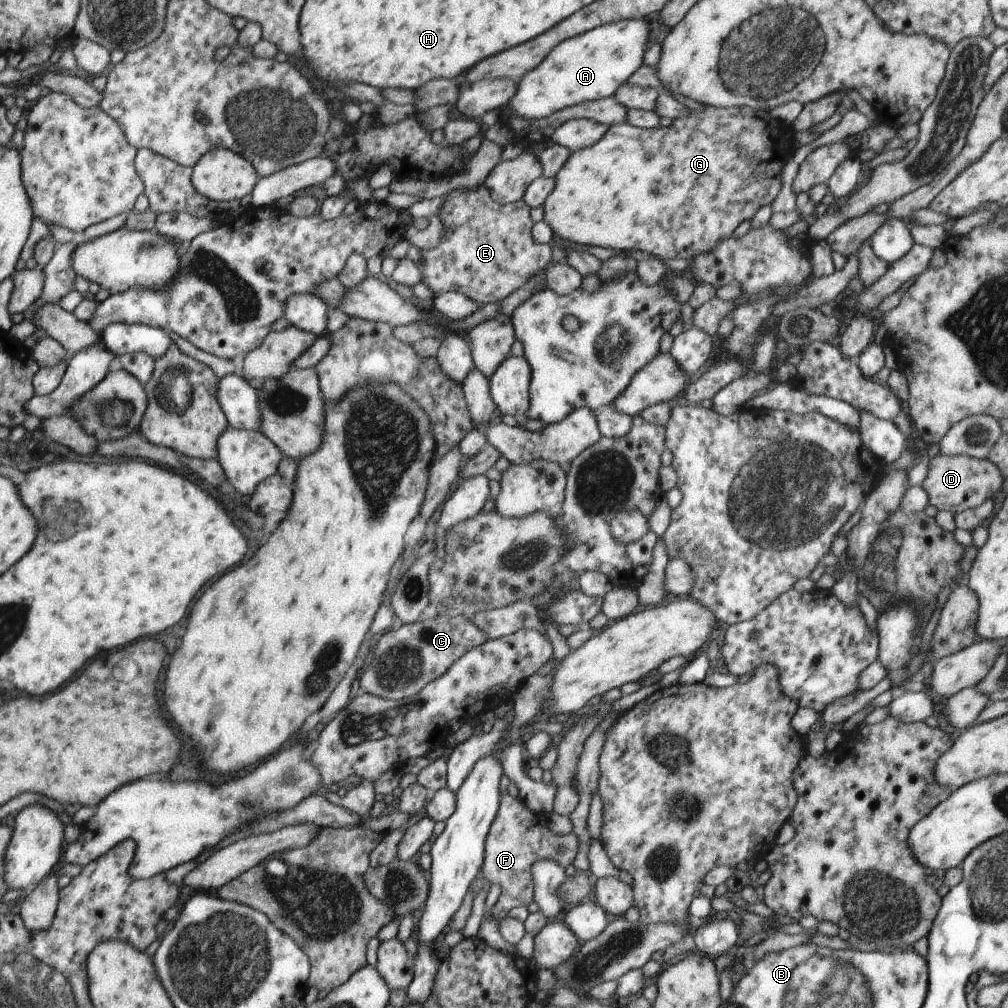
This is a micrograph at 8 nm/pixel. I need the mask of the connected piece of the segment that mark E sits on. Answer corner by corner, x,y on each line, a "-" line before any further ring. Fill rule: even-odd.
485,184
474,190
452,190
446,196
438,213
438,218
444,222
446,235
436,248
419,250
422,259
418,265
421,282
432,291
433,298
456,290
474,303
498,303
544,271
552,260
552,248
548,244
536,242
532,236
534,222
531,219
531,208
523,198
513,203
500,204
492,198

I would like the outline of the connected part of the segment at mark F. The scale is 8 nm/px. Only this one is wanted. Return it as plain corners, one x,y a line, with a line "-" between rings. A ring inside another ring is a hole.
501,794
498,814
486,836
485,858
481,868
487,882
491,885
500,884
501,894
497,902
488,909
489,915
494,919
504,920
515,906
528,906
533,901
531,868
536,860
550,858
562,867
573,864
578,852
578,838
572,832
559,836
550,829
544,828
547,818
548,816
532,812
519,796
-
516,816
522,816
522,818
516,818

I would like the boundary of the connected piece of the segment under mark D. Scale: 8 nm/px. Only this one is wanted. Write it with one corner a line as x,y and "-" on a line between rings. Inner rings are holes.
937,454
934,458
930,458
928,473
921,487
928,494
928,502
931,506
938,511
948,510
955,515
968,509
978,508
1000,490
1004,480
999,468
987,458

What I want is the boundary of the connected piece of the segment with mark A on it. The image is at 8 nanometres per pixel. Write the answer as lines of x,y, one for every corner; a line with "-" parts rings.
649,19
622,20
563,40
538,68
522,76
516,86
516,96
510,98
504,113
509,109
524,120
543,119
581,102
612,97
644,65
644,54
650,45
649,25

